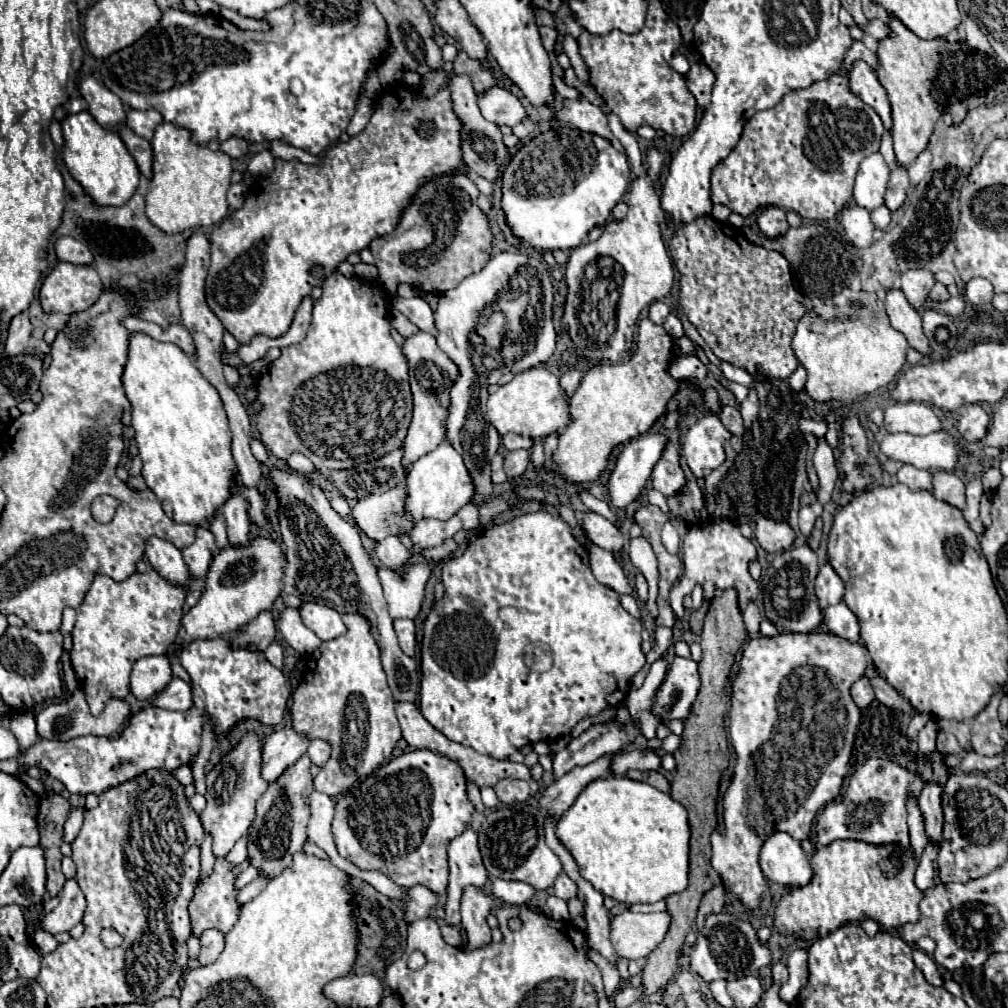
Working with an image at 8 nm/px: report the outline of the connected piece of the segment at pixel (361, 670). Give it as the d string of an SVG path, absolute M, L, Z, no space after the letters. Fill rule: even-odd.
M343 614L347 632L337 640L321 642L309 656L307 670L293 692L293 728L307 738L323 738L333 746L331 758L315 776L315 790L329 796L347 794L361 778L367 778L391 756L401 728L395 716L395 700L379 660L379 646L369 620L361 614Z

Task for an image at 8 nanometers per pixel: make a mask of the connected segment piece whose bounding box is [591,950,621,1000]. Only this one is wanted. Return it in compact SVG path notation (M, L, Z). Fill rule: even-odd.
M591 950L591 960L599 966L599 970L601 970L601 974L603 974L603 982L605 982L607 998L611 1000L611 998L617 994L617 990L621 988L621 978L619 978L617 968L615 968L615 966L611 966L605 958L601 958L597 950Z

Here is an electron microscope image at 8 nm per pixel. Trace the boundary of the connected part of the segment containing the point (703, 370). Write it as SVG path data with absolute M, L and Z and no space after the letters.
M681 356L673 362L669 374L673 374L675 380L681 378L693 378L693 380L705 380L709 376L707 366L697 358L697 356Z

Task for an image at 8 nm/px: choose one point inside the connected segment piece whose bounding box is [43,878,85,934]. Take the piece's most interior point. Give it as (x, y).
(69, 911)

